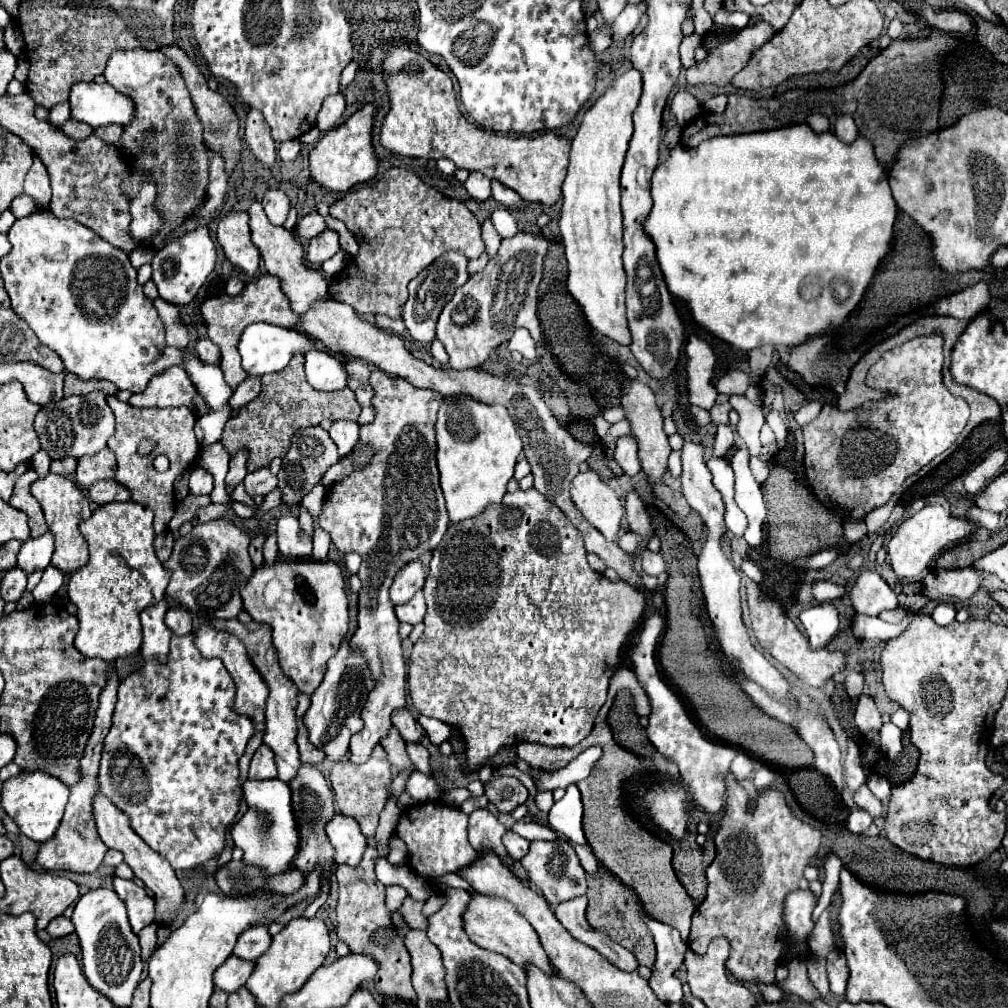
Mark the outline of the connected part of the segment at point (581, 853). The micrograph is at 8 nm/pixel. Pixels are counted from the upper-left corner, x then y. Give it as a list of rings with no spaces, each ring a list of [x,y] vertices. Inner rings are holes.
[[[573,843],[569,844],[575,849],[587,875],[595,875],[595,873],[597,873],[598,861],[590,846],[573,845]]]

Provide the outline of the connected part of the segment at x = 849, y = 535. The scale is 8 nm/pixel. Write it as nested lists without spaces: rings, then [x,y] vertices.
[[[845,519],[843,521],[843,529],[845,529],[845,539],[851,545],[857,543],[857,541],[861,541],[867,535],[867,529],[865,529],[863,521],[849,521],[849,519]]]

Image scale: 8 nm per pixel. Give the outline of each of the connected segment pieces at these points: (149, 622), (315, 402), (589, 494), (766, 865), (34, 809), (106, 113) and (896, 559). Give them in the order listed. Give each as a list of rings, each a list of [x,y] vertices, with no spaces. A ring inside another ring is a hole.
[[[161,599],[157,605],[151,605],[151,607],[141,611],[141,625],[143,625],[141,655],[143,655],[143,663],[151,661],[151,659],[159,659],[163,663],[167,659],[171,631],[163,621],[165,613],[167,613],[167,599]]]
[[[297,355],[285,367],[281,373],[263,375],[263,387],[257,401],[241,407],[241,411],[229,419],[221,443],[225,445],[229,457],[233,457],[237,451],[247,451],[247,471],[253,473],[257,469],[263,469],[271,463],[275,457],[285,457],[289,449],[291,435],[297,427],[309,427],[319,425],[323,419],[347,419],[356,421],[360,414],[360,406],[356,400],[355,393],[348,387],[337,393],[323,393],[315,391],[307,379],[303,369],[305,359]]]
[[[589,469],[573,479],[571,499],[583,517],[605,535],[605,539],[619,541],[625,509],[617,493],[607,487],[595,471]]]
[[[731,771],[725,775],[727,805],[721,827],[715,835],[717,857],[705,871],[707,897],[693,913],[693,925],[687,945],[693,953],[705,955],[711,939],[723,935],[731,941],[731,957],[727,969],[739,981],[775,983],[775,967],[783,955],[787,929],[781,919],[783,899],[799,887],[803,869],[819,851],[821,831],[797,819],[779,789],[763,789],[755,799],[755,807],[745,815],[745,789]],[[745,827],[745,835],[741,833]],[[743,839],[751,839],[749,845]]]
[[[23,771],[17,777],[7,779],[3,785],[3,795],[1,795],[1,805],[7,811],[7,815],[15,819],[15,823],[19,825],[25,837],[37,843],[45,843],[55,835],[63,819],[67,801],[69,801],[69,787],[61,783],[57,777],[49,773],[41,773],[41,771],[33,771],[33,773]]]
[[[75,83],[69,95],[71,117],[93,129],[109,123],[129,125],[135,117],[135,103],[129,95],[115,91],[109,83]]]
[[[927,505],[921,511],[917,511],[913,517],[909,517],[907,521],[901,523],[901,527],[897,529],[897,533],[889,539],[887,543],[887,555],[891,559],[891,567],[895,571],[897,577],[905,579],[905,577],[917,577],[919,573],[923,573],[931,559],[945,547],[949,547],[953,541],[959,539],[967,539],[971,533],[975,531],[975,525],[969,521],[961,521],[955,519],[949,511],[945,511],[941,505]]]

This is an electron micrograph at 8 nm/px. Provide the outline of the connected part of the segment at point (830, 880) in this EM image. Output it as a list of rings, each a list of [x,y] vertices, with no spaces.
[[[829,855],[829,859],[827,859],[827,863],[825,863],[825,867],[823,867],[823,893],[821,893],[821,901],[819,901],[817,909],[815,909],[815,919],[817,919],[817,915],[829,905],[831,895],[837,891],[841,867],[843,867],[841,859],[839,859],[837,855]]]

